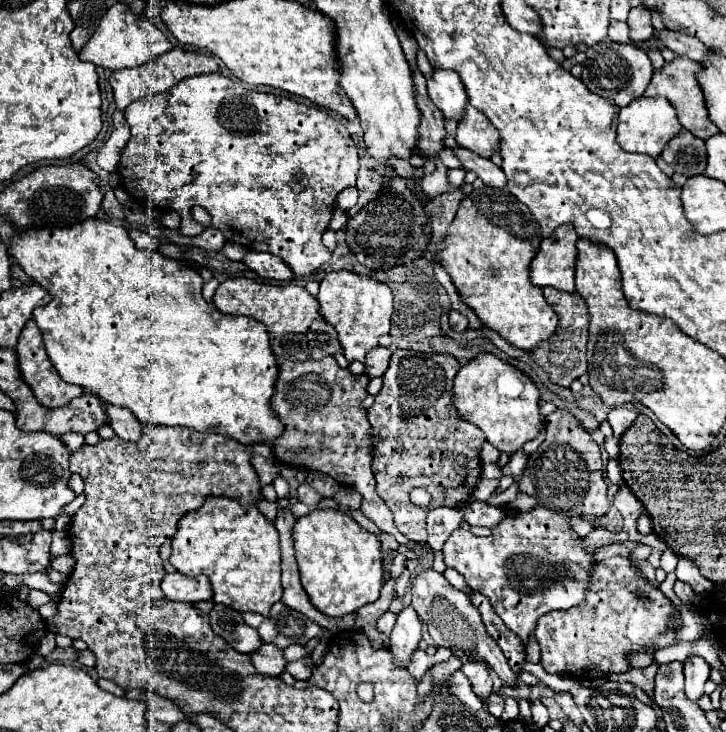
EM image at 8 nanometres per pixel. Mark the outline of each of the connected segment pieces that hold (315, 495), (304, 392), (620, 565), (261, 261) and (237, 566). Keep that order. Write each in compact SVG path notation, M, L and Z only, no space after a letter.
M301 484L301 486L299 486L297 498L299 498L303 504L311 506L311 508L315 508L315 506L323 500L323 496L321 496L317 490L313 490L309 484Z
M323 358L321 362L291 362L283 360L279 362L279 376L275 384L273 398L269 400L269 406L279 416L281 412L281 424L283 434L269 442L273 448L273 456L277 462L285 466L297 466L297 468L311 468L315 472L323 472L331 478L335 478L343 486L351 486L361 494L361 512L381 530L389 532L395 538L399 532L395 530L395 524L391 522L391 510L387 510L385 502L376 492L376 481L371 472L371 438L369 438L369 422L367 412L361 408L361 402L367 396L367 374L355 376L348 369L341 368L335 358Z
M615 556L595 562L589 576L589 588L579 606L545 614L537 622L535 636L541 646L541 666L549 674L563 674L579 678L581 682L609 676L613 672L627 672L631 670L627 654L645 646L659 650L677 642L675 632L681 624L669 628L669 620L677 610L641 570L631 566L629 558Z
M247 252L243 262L247 264L247 268L251 268L259 278L265 280L277 280L277 282L289 282L293 278L291 268L281 260L275 258L273 254L265 254L265 252Z
M207 498L197 510L179 520L169 562L185 576L209 576L215 602L239 612L269 616L271 606L283 594L279 534L255 504L241 506L231 498Z

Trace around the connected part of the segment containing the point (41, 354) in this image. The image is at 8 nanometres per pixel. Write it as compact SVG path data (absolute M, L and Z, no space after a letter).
M35 320L27 322L27 326L23 328L23 332L19 334L19 342L15 346L15 354L19 358L21 378L31 388L31 392L35 394L35 398L37 398L39 404L43 404L47 408L59 408L59 406L65 406L67 402L71 402L73 398L79 398L83 394L83 388L79 388L75 384L63 382L61 376L59 376L59 372L49 362L47 352L45 352L45 346L43 346L43 340L41 340L41 330L37 328Z

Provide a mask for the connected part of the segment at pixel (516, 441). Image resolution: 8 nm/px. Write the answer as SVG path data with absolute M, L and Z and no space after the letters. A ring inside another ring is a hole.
M477 354L471 362L461 366L455 376L453 392L455 394L451 396L451 404L459 416L481 428L485 440L491 442L499 452L517 452L541 430L537 386L521 370L493 354Z

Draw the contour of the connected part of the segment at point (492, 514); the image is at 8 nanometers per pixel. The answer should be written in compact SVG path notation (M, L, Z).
M473 500L467 508L463 508L463 512L465 512L465 522L469 526L493 528L505 518L505 512L501 508L491 506L487 502L481 502L481 500Z

